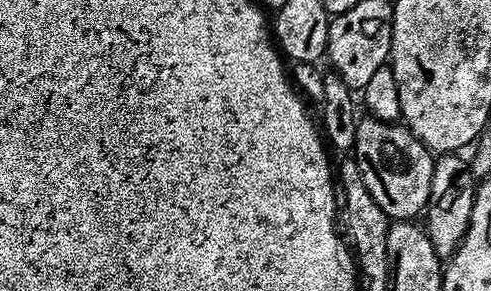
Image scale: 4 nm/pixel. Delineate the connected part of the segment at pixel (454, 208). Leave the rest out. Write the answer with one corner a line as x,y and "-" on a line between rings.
457,153
438,156
433,162
431,195
423,214
423,228
431,239
438,257
448,259
457,252
471,219
473,199
475,196
475,174
470,162

